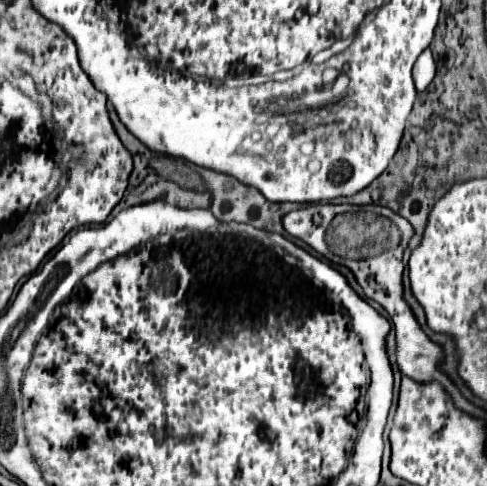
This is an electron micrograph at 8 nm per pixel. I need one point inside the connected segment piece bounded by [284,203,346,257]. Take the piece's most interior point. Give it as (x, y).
(309, 224)

